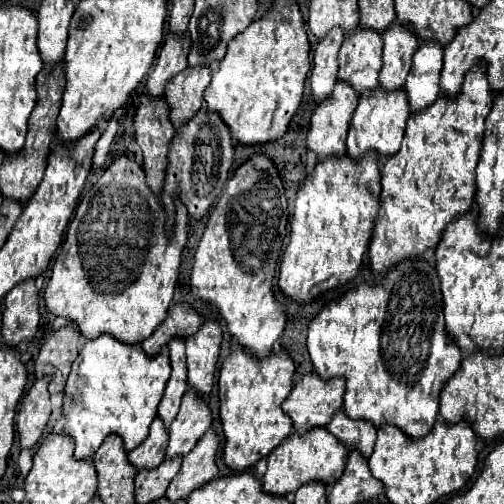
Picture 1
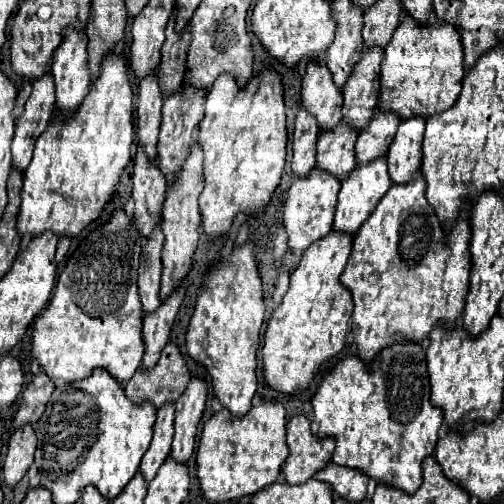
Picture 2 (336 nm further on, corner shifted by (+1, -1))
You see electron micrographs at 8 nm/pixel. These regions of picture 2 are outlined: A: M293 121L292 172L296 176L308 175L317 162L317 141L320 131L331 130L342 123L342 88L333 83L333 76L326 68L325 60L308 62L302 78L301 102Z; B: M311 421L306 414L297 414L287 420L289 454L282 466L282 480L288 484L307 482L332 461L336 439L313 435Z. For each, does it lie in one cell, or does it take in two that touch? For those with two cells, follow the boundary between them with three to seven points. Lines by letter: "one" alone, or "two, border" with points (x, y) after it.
A: two, border (301, 102), (316, 120), (319, 131)
B: one

